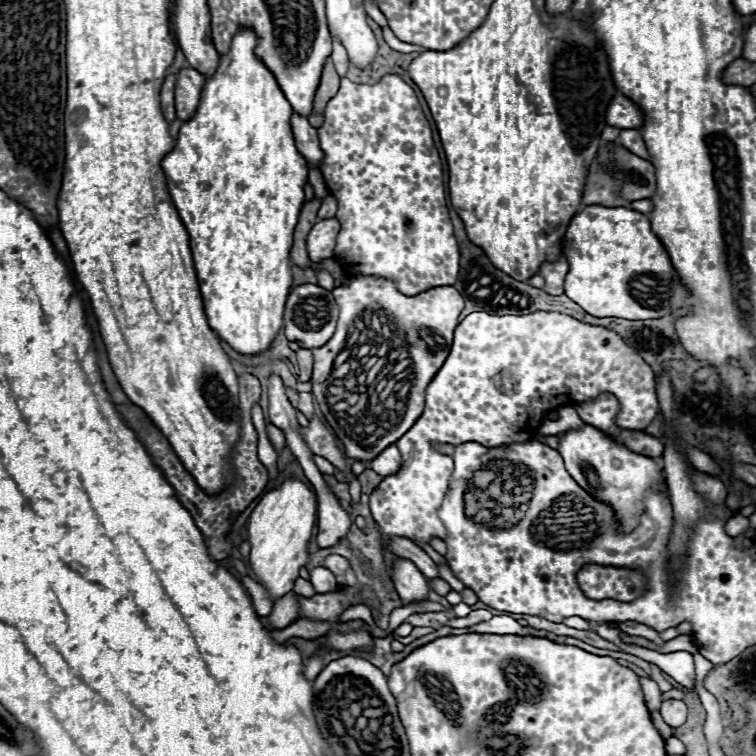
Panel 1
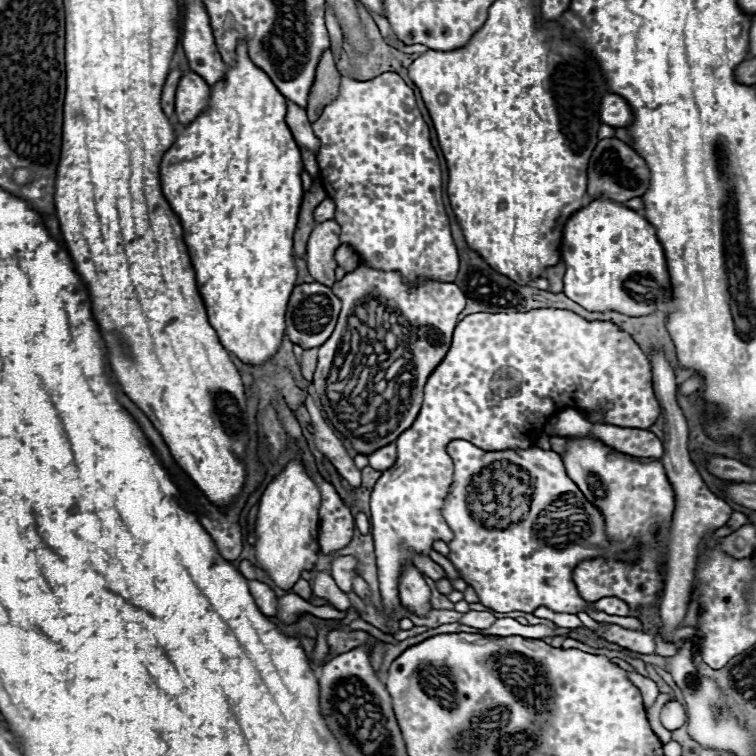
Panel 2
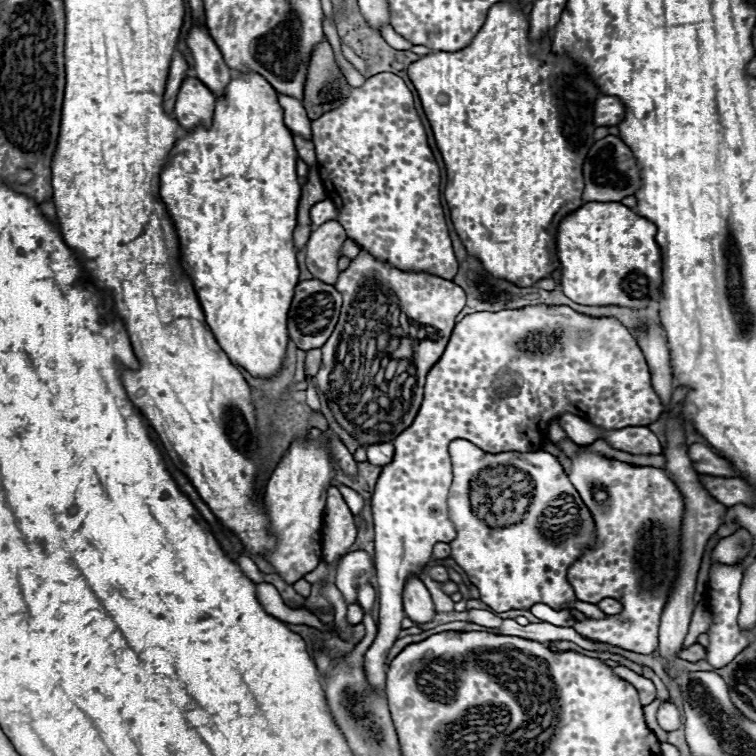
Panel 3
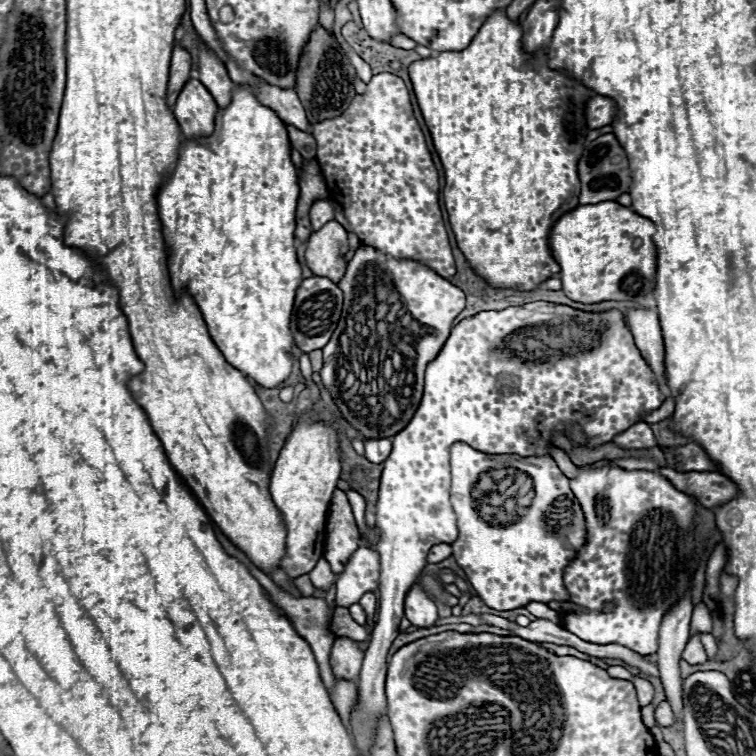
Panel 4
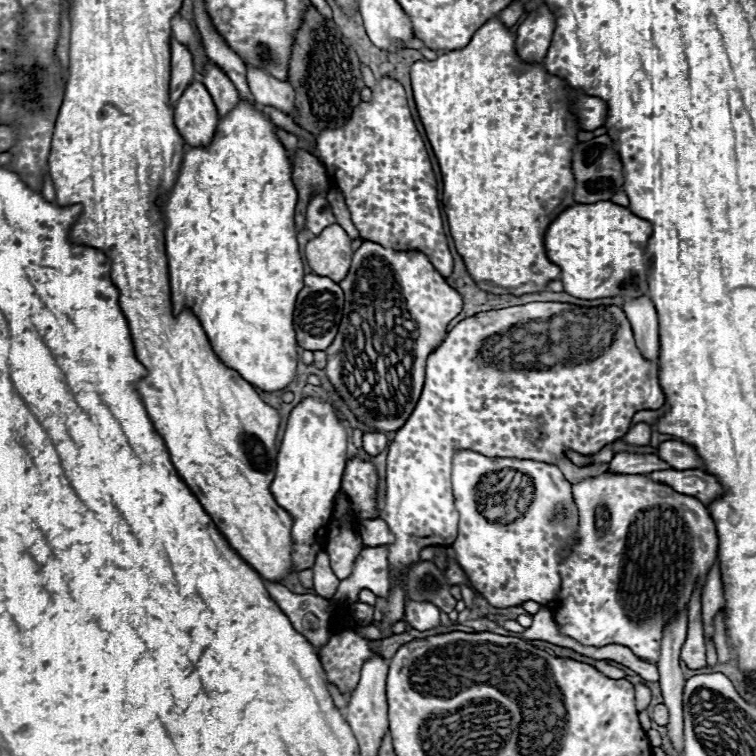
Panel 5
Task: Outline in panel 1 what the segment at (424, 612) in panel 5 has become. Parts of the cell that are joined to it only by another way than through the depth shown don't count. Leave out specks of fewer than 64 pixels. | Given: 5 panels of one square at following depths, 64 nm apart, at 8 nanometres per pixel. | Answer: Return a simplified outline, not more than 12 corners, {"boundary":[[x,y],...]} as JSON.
{"boundary":[[396,558],[392,582],[404,604],[426,600],[428,580]]}

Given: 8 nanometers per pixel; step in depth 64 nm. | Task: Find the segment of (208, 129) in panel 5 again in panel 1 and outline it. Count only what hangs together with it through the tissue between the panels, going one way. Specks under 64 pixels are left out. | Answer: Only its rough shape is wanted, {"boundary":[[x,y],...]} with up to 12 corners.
{"boundary":[[176,74],[176,116],[188,120],[202,94],[204,74]]}

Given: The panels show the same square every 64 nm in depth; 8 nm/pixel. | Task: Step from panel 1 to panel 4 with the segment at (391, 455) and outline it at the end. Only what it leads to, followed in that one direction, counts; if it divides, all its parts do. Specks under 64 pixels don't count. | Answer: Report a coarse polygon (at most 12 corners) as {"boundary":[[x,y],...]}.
{"boundary":[[388,438],[366,440],[366,458],[380,464],[390,456]]}

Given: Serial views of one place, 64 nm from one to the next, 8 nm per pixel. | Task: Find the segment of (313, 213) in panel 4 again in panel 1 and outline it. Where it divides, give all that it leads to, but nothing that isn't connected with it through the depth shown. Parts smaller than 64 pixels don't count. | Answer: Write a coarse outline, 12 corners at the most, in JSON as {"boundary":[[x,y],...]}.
{"boundary":[[326,196],[318,210],[318,220],[334,218],[338,202]]}

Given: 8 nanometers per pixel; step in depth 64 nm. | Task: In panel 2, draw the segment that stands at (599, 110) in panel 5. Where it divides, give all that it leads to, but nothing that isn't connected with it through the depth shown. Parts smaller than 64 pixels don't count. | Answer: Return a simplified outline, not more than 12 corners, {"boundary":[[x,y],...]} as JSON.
{"boundary":[[618,94],[602,98],[602,124],[626,128],[630,104]]}

